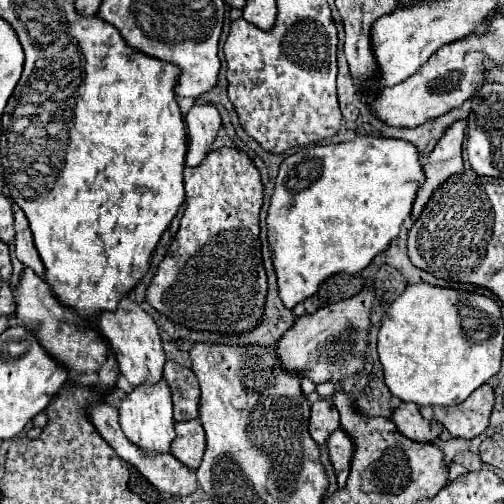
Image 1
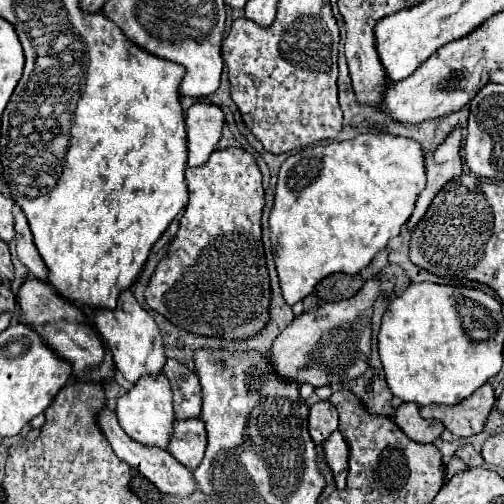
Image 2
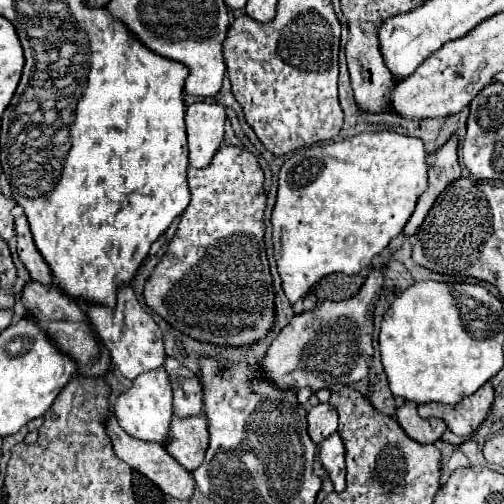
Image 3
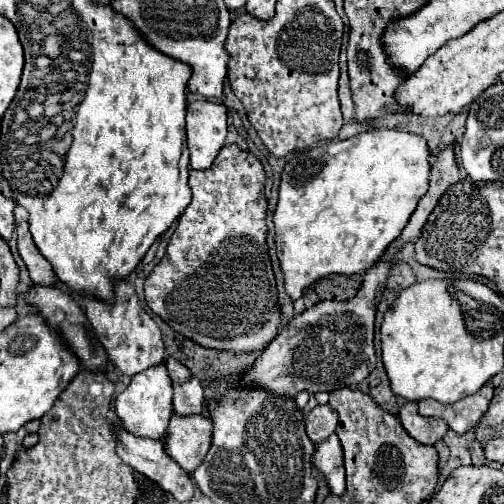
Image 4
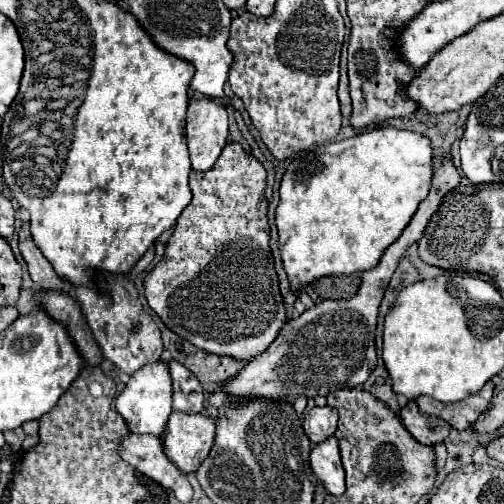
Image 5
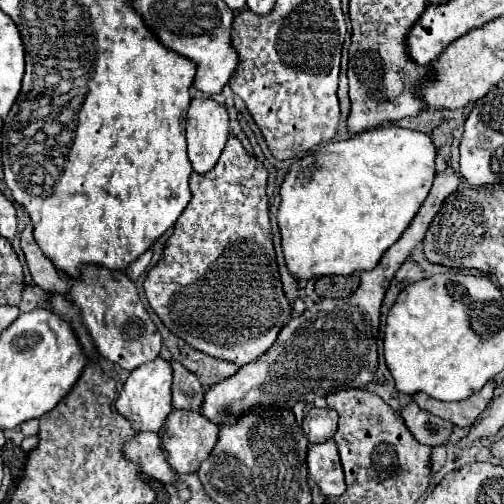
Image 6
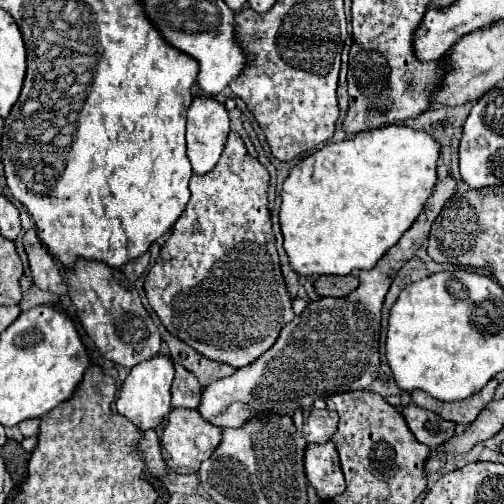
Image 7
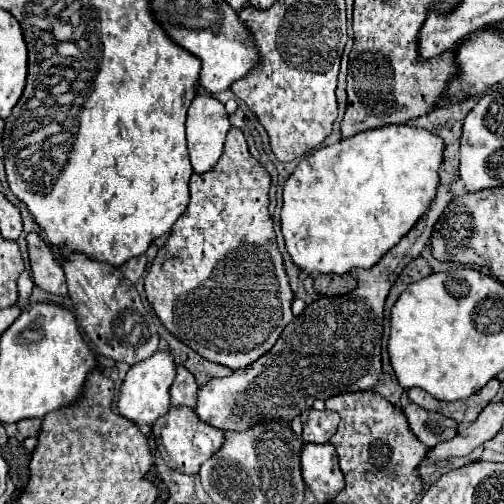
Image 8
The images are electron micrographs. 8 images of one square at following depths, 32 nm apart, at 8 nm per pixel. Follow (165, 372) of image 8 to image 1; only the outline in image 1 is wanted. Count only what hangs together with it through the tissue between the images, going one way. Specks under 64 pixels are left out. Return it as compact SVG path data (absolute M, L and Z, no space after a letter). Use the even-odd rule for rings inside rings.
M164 378L156 384L148 382L148 384L136 386L130 394L126 394L120 400L118 414L120 414L120 426L124 434L136 446L148 452L168 452L170 450L170 442L174 440L174 416L172 416L172 392Z

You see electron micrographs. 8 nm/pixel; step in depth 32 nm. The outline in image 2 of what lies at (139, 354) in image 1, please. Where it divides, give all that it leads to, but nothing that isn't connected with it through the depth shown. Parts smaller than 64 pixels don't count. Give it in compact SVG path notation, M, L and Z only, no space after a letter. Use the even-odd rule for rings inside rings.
M124 290L118 296L116 310L96 308L92 312L92 318L94 318L94 326L96 326L98 334L102 336L104 344L110 348L110 352L114 356L116 368L122 372L122 376L128 382L134 384L140 376L144 376L144 374L158 374L162 370L162 366L166 362L166 354L164 354L160 328L154 322L154 316L150 312L146 312L136 302L132 290Z

